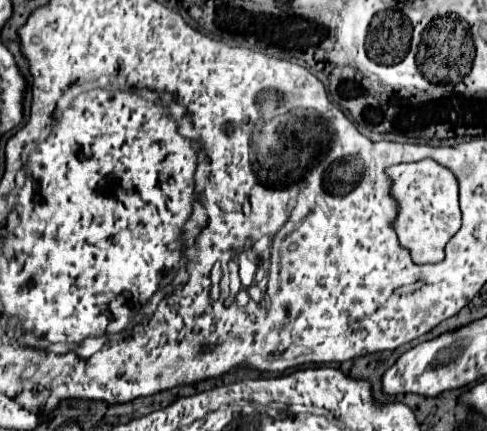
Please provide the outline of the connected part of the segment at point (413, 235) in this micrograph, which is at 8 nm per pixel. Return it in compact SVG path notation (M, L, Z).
M432 159L418 163L402 163L390 167L394 183L394 195L400 199L400 215L396 219L398 239L410 249L410 255L418 263L438 263L444 259L444 245L460 229L460 207L458 207L458 183L446 167Z

